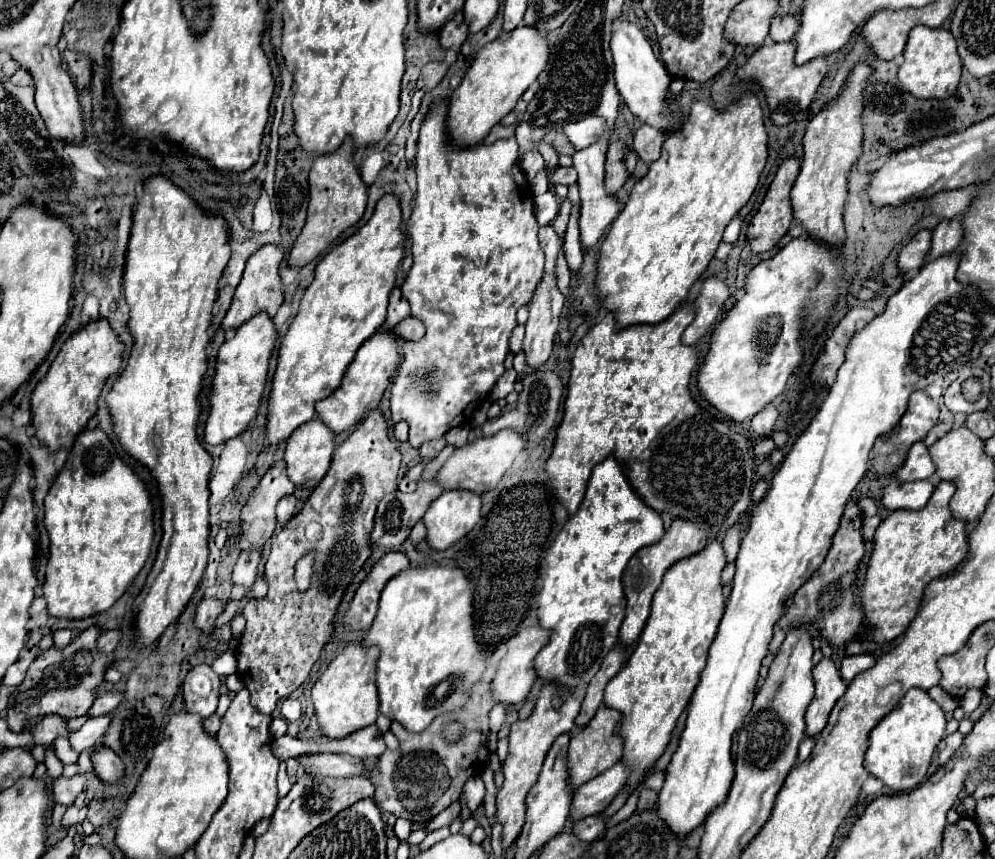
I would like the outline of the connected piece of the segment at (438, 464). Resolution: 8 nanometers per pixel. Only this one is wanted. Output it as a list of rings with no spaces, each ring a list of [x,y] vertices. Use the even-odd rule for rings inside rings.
[[[447,444],[445,448],[439,453],[437,458],[426,464],[425,469],[421,476],[422,479],[427,481],[434,479],[437,472],[446,462],[447,458],[449,458],[452,455],[455,449],[456,448],[454,446]]]

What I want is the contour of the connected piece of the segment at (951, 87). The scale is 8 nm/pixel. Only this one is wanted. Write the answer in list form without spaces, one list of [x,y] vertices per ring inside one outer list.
[[[914,27],[908,35],[904,49],[904,63],[898,69],[898,79],[906,91],[918,99],[946,99],[950,97],[960,81],[962,61],[956,51],[956,41],[946,29]]]

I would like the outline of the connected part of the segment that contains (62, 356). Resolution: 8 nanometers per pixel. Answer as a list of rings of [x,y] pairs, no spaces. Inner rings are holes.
[[[96,319],[78,329],[66,339],[48,373],[32,393],[32,425],[36,437],[42,439],[52,451],[72,447],[74,437],[86,427],[98,409],[98,397],[110,375],[116,375],[122,365],[124,343],[118,339],[108,319]]]

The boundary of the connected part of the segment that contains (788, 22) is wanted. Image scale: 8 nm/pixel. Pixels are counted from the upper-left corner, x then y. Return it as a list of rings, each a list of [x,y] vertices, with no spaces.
[[[798,15],[776,17],[776,21],[772,21],[772,25],[770,25],[770,37],[774,41],[790,41],[790,39],[794,39],[798,27],[800,27]]]

